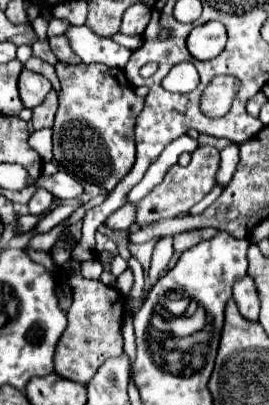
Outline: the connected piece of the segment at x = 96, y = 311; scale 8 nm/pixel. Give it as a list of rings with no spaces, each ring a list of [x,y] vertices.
[[[67,261],[61,269],[65,281],[73,289],[73,305],[67,313],[67,329],[63,331],[55,349],[55,373],[69,381],[87,385],[107,359],[123,355],[121,325],[125,315],[125,299],[117,289],[103,285],[99,279],[83,277],[77,261]]]

